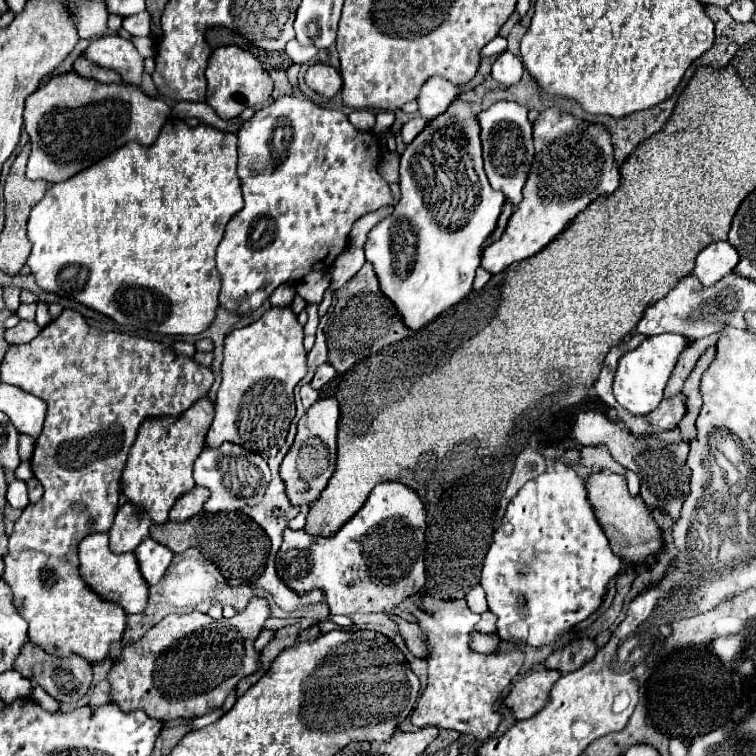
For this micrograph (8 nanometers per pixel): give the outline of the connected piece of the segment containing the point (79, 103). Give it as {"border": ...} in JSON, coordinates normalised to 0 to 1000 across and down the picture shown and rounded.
{"border":[[[98,94],[69,102],[34,131],[32,168],[42,189],[34,234],[77,242],[172,187],[201,192],[222,155],[225,142],[214,131],[196,128],[177,112],[135,112]]]}

